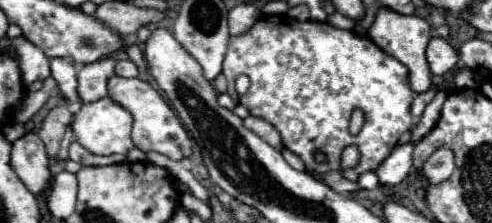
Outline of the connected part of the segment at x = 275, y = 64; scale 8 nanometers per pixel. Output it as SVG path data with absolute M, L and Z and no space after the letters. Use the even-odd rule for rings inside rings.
M269 16L257 20L257 24L241 34L229 38L227 56L223 62L223 74L229 82L229 94L239 100L253 116L265 118L271 122L279 132L283 146L295 152L309 170L313 170L317 176L329 172L329 170L341 170L341 152L345 146L357 146L359 148L359 162L357 166L349 170L341 170L347 180L357 180L359 174L367 170L377 170L377 166L391 154L395 148L399 136L413 128L415 118L411 118L411 102L415 98L415 92L409 88L409 72L407 68L393 56L385 54L377 44L371 40L351 32L351 30L339 30L325 22L299 22L291 20L287 16ZM245 74L251 82L249 90L239 96L235 92L235 80L237 76ZM353 110L363 110L365 124L357 136L349 134L349 118ZM315 154L325 154L323 162L315 160Z

